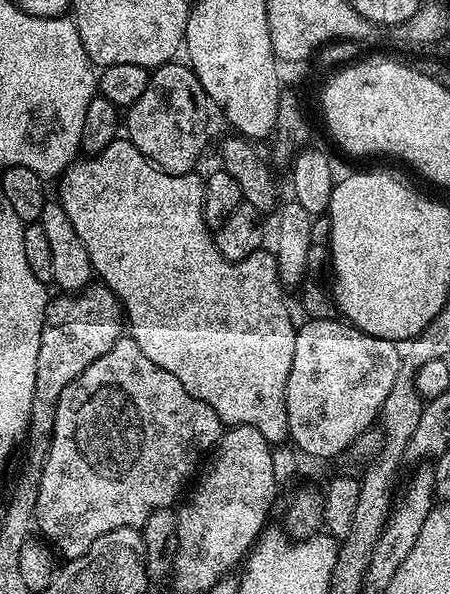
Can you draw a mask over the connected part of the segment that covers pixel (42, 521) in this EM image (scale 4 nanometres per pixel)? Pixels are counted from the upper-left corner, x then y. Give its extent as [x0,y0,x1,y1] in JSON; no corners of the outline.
[34,336,224,560]

